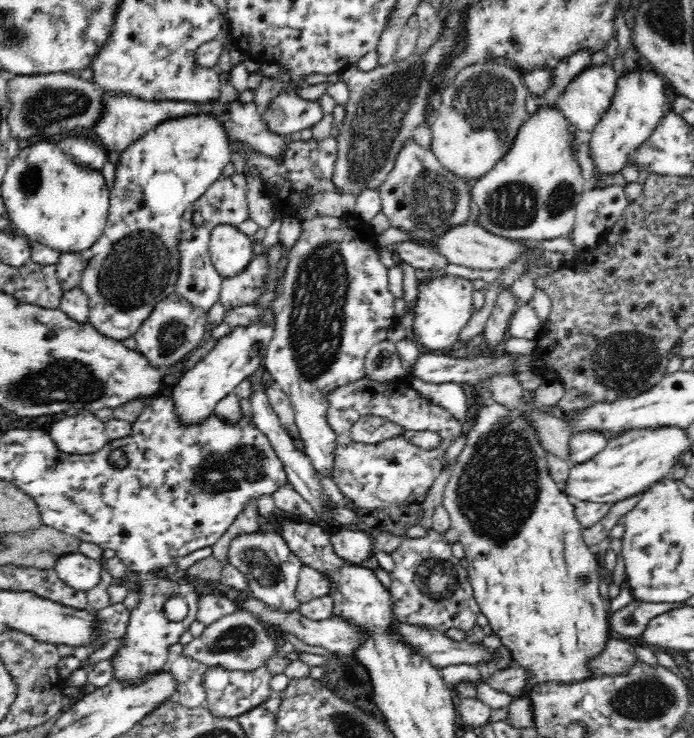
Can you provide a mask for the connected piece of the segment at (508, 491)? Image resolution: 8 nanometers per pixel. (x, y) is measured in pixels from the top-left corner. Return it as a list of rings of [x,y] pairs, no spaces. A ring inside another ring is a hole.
[[[493,401],[490,405],[484,405],[478,410],[478,414],[476,414],[476,421],[474,422],[474,426],[472,426],[472,430],[468,432],[468,440],[466,440],[466,446],[464,446],[464,450],[459,455],[457,459],[456,465],[453,467],[452,473],[450,474],[450,481],[446,484],[446,490],[444,490],[444,500],[442,505],[449,512],[449,517],[451,518],[451,527],[454,530],[457,530],[460,534],[459,541],[462,543],[464,547],[464,551],[466,552],[466,564],[467,573],[470,579],[470,584],[472,590],[474,591],[474,596],[476,597],[476,603],[480,607],[480,613],[482,613],[488,619],[488,627],[490,633],[500,637],[500,641],[504,646],[508,647],[508,652],[510,653],[510,657],[515,662],[515,666],[520,666],[526,671],[530,671],[530,678],[528,678],[528,686],[532,686],[534,683],[545,683],[548,681],[556,681],[556,683],[571,683],[578,682],[590,677],[594,677],[594,674],[591,673],[591,670],[587,667],[587,662],[595,657],[605,645],[605,642],[612,636],[612,633],[609,630],[609,611],[608,604],[605,603],[600,596],[600,575],[598,572],[598,556],[595,554],[593,548],[590,548],[586,545],[586,541],[584,541],[583,537],[583,529],[582,525],[578,523],[576,520],[576,515],[574,512],[574,504],[572,505],[570,501],[572,500],[569,496],[565,494],[560,488],[558,488],[558,484],[555,484],[550,476],[550,472],[548,471],[548,462],[546,462],[546,457],[548,456],[549,451],[544,449],[541,446],[541,441],[539,440],[538,432],[534,426],[531,426],[531,422],[527,420],[525,416],[523,416],[523,412],[520,409],[508,409],[508,407]]]

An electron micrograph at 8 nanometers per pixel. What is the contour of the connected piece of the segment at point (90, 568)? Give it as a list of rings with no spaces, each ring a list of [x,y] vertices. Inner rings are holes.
[[[81,553],[66,554],[55,565],[60,580],[79,591],[88,591],[100,584],[101,564]]]

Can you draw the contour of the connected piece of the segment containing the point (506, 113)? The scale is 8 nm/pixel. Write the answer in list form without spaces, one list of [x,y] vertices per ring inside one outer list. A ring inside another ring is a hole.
[[[478,62],[458,72],[441,92],[441,105],[434,112],[430,149],[447,171],[460,178],[478,180],[510,150],[520,125],[529,117],[523,78],[510,66]]]

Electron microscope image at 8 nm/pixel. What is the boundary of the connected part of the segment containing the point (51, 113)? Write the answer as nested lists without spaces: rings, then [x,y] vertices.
[[[64,73],[10,76],[8,122],[11,137],[17,139],[44,136],[55,139],[57,134],[74,128],[92,128],[102,116],[104,90],[95,83]]]

